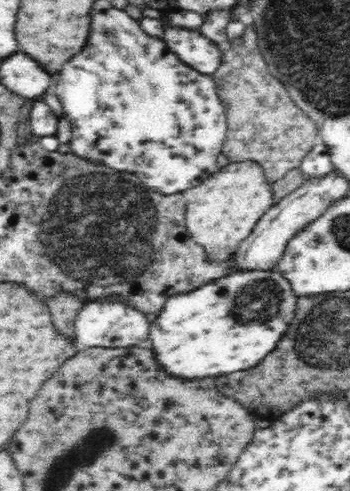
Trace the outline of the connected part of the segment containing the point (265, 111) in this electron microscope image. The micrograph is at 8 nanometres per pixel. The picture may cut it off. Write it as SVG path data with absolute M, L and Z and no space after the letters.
M253 24L245 26L238 36L227 39L220 46L221 63L212 73L227 113L227 134L222 152L230 161L243 157L255 157L273 181L287 171L287 167L299 167L303 155L320 139L315 121L305 115L293 101L285 85L269 73L267 63L259 49L257 32Z

